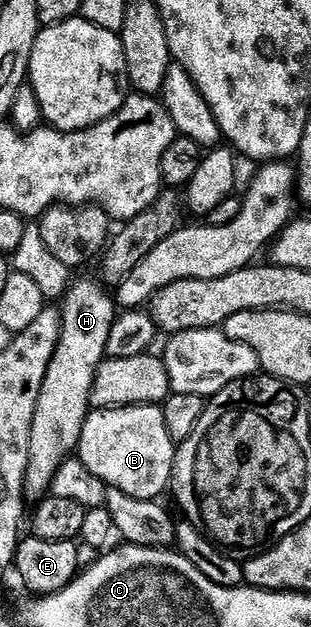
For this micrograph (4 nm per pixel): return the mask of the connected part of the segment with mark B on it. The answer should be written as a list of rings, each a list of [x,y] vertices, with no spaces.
[[[133,404],[127,408],[93,409],[84,422],[76,456],[107,488],[115,488],[137,500],[157,501],[158,495],[171,487],[175,451],[161,407]]]

